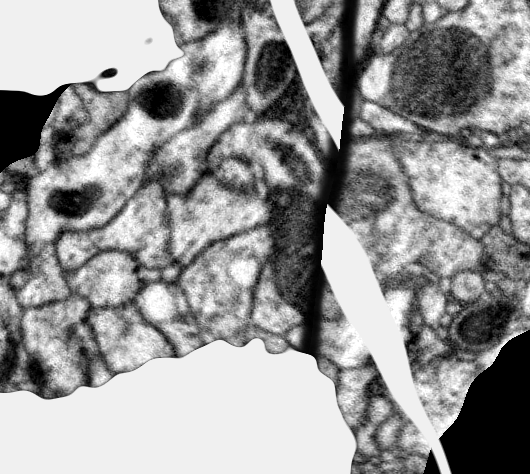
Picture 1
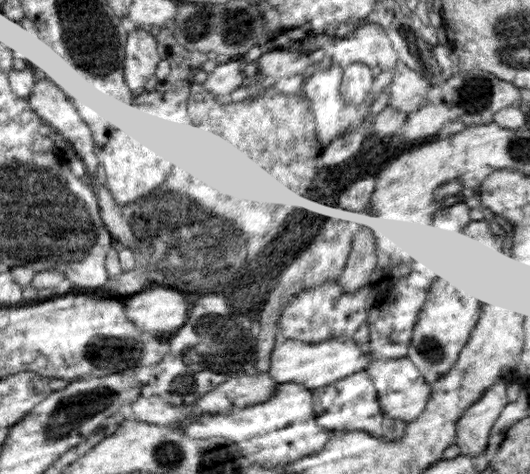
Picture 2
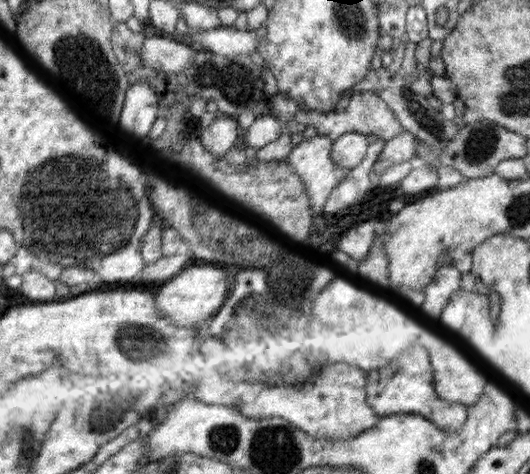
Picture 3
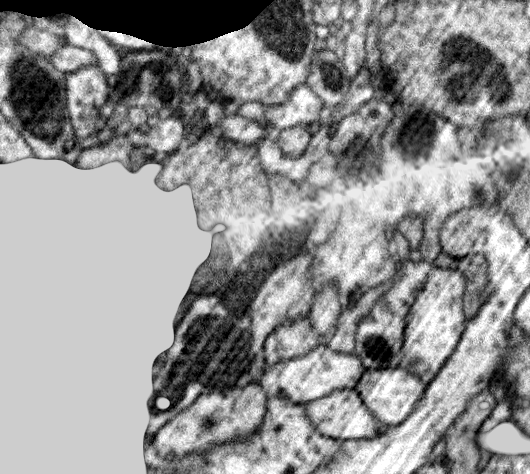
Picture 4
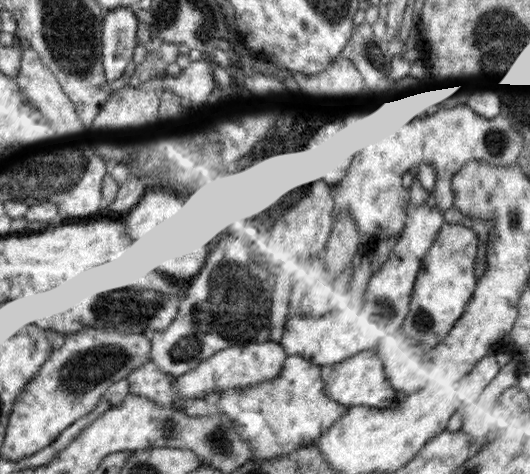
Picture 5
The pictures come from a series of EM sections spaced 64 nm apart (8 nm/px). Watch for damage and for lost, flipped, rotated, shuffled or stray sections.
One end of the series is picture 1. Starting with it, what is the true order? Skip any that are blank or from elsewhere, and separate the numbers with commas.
1, 3, 2, 5, 4

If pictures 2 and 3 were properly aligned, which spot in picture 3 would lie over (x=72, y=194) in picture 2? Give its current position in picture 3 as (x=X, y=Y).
(x=116, y=178)

